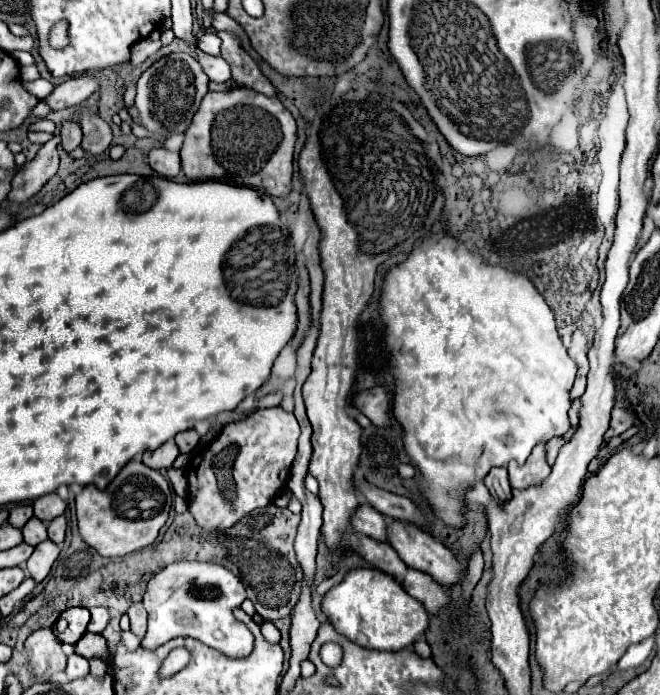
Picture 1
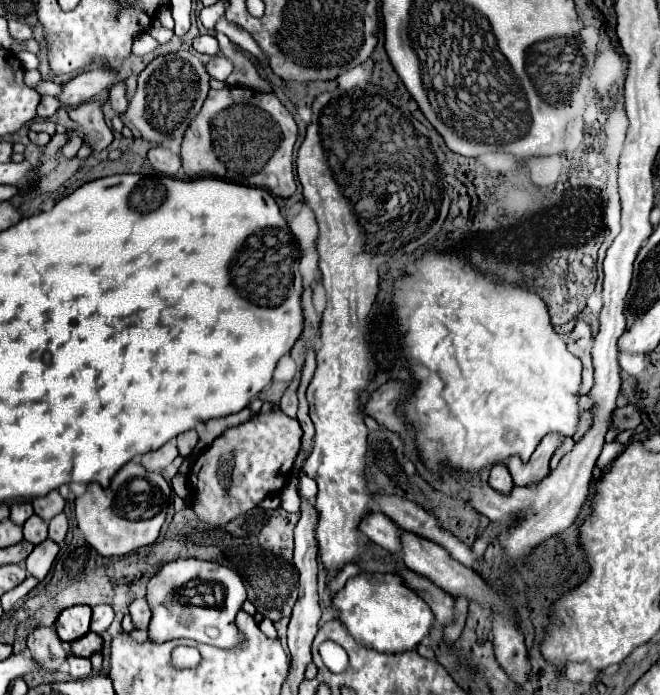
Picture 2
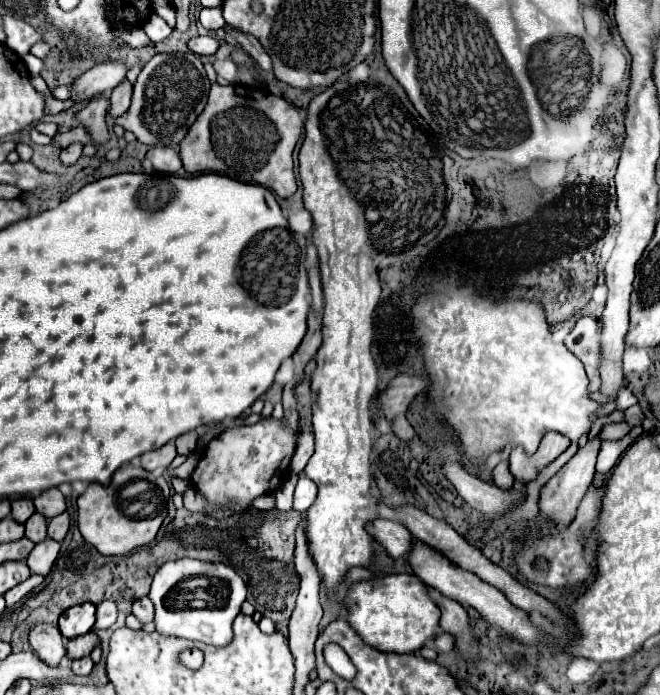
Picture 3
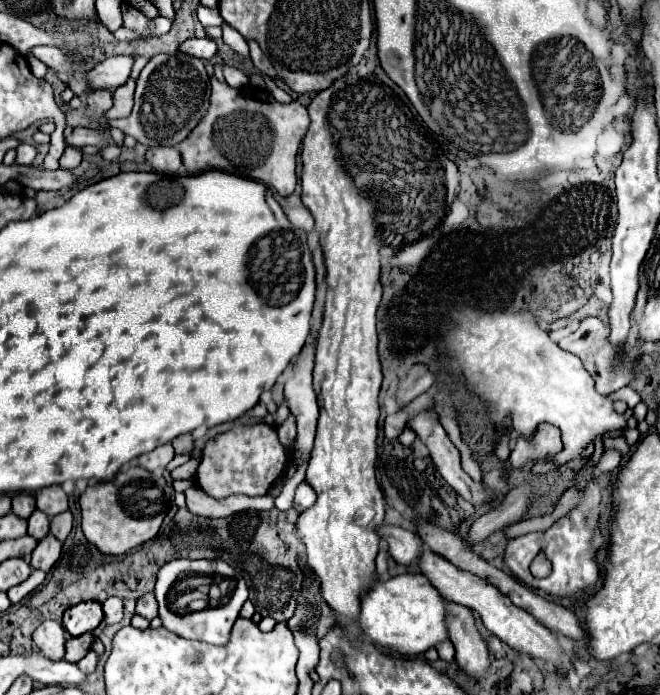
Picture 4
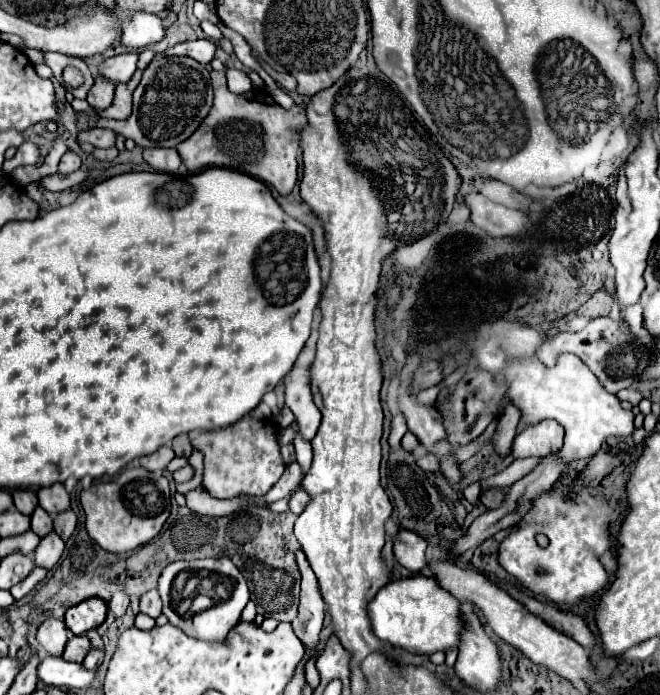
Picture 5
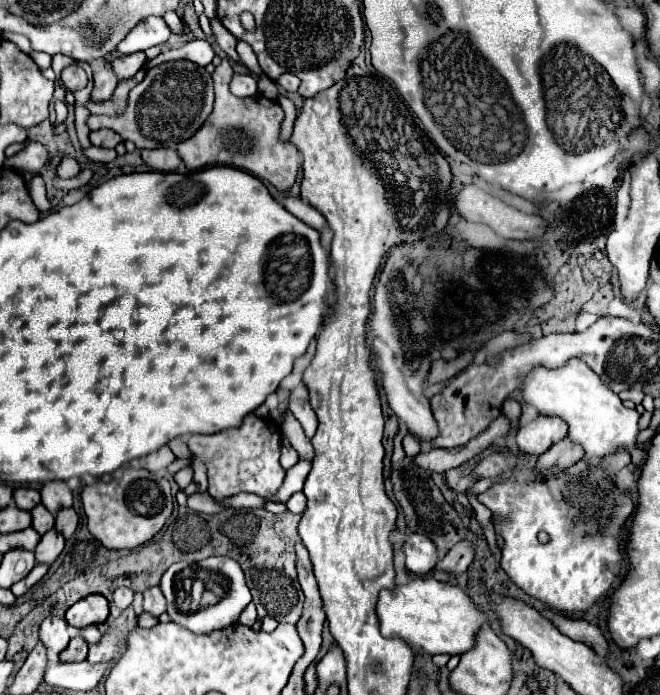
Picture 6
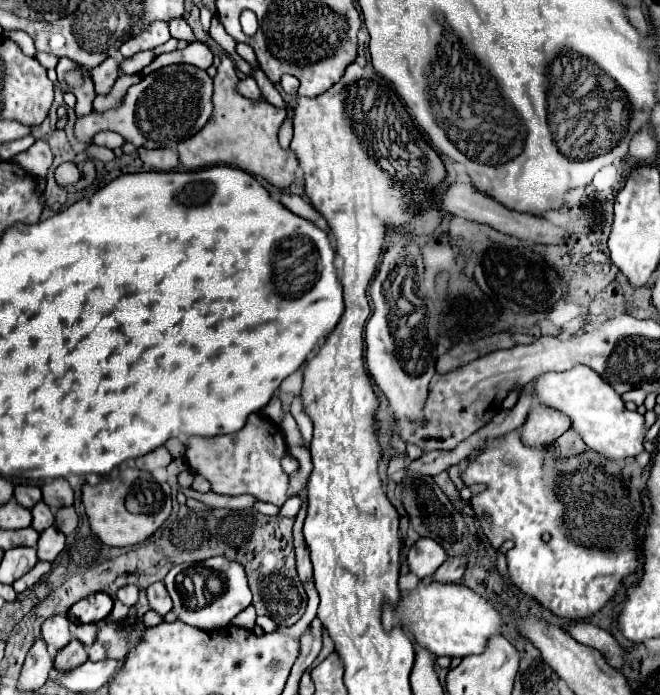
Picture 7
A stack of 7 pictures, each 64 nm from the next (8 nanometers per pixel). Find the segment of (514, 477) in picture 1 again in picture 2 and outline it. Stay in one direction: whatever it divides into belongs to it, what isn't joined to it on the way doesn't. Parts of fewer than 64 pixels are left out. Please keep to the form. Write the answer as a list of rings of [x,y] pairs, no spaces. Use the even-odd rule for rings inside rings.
[[[560,434],[544,436],[528,462],[522,462],[518,456],[510,458],[508,470],[512,474],[514,486],[528,486],[528,484],[534,484],[534,482],[540,482],[542,478],[546,478],[550,456],[556,450],[556,446],[562,442],[562,438],[564,436],[560,436]]]

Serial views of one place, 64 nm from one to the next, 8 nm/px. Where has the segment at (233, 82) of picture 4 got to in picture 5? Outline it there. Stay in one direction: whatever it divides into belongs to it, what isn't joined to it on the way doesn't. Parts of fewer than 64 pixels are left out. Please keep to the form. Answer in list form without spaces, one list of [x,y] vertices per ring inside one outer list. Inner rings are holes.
[[[228,68],[226,70],[226,78],[228,78],[228,88],[234,92],[234,94],[244,94],[244,92],[250,92],[252,90],[252,82],[250,78],[236,70],[236,68]]]

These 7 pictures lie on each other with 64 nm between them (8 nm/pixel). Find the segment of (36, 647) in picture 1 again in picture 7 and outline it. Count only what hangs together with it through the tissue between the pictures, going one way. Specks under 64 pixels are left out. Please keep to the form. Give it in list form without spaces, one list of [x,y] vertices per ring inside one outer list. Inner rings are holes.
[[[52,616],[42,624],[42,638],[50,650],[58,652],[72,640],[68,628],[70,628],[70,620],[66,616]]]

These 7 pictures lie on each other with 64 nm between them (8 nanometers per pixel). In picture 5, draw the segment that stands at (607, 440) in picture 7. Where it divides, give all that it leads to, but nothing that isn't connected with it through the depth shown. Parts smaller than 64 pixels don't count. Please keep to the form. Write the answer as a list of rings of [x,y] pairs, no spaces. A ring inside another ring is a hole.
[[[496,320],[496,322],[486,322],[476,326],[474,334],[468,336],[466,348],[470,350],[470,356],[476,358],[478,368],[490,372],[490,374],[502,374],[506,378],[506,396],[508,402],[514,404],[520,410],[520,420],[524,420],[528,426],[552,418],[558,424],[562,424],[562,428],[566,430],[564,434],[564,443],[558,452],[558,459],[562,462],[572,462],[572,460],[582,460],[582,458],[592,458],[604,444],[608,438],[622,438],[622,436],[630,436],[634,432],[634,414],[630,410],[622,410],[620,408],[620,400],[614,394],[608,394],[598,378],[590,372],[590,368],[574,354],[560,354],[556,366],[548,368],[542,362],[538,362],[538,358],[534,358],[534,352],[538,348],[540,342],[544,342],[546,336],[536,332],[534,328],[526,326],[524,322],[518,320]]]

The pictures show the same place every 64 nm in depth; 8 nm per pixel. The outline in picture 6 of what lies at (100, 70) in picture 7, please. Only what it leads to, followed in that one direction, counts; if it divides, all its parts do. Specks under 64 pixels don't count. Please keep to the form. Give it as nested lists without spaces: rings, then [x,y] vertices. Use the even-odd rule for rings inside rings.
[[[106,64],[104,68],[100,68],[100,70],[96,70],[96,72],[94,72],[94,90],[92,90],[90,100],[92,100],[92,102],[110,100],[112,94],[114,94],[116,84],[118,84],[118,78],[114,76],[114,72],[110,70],[108,64]]]

